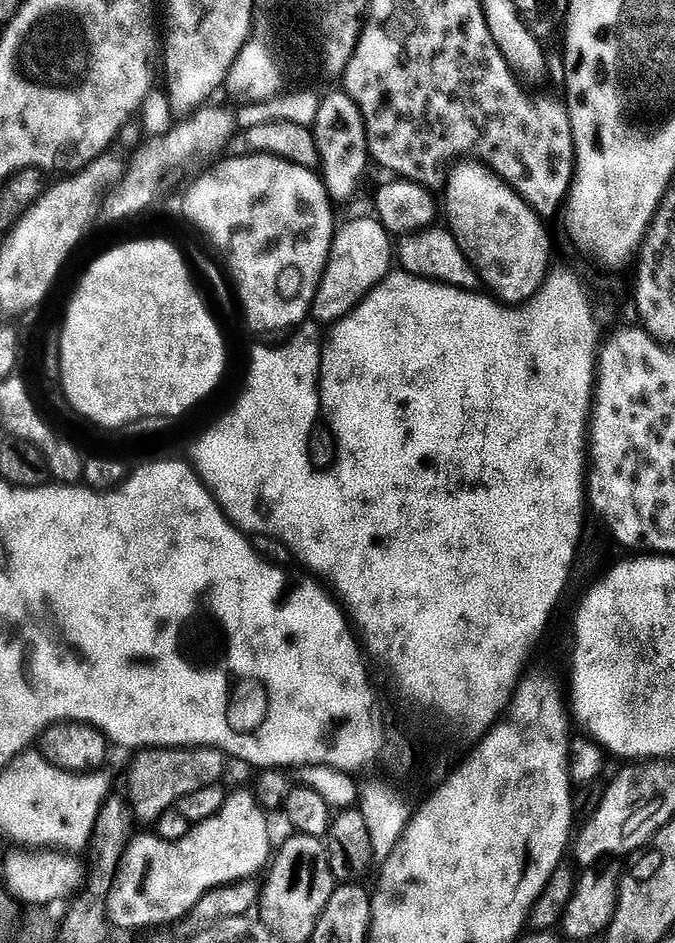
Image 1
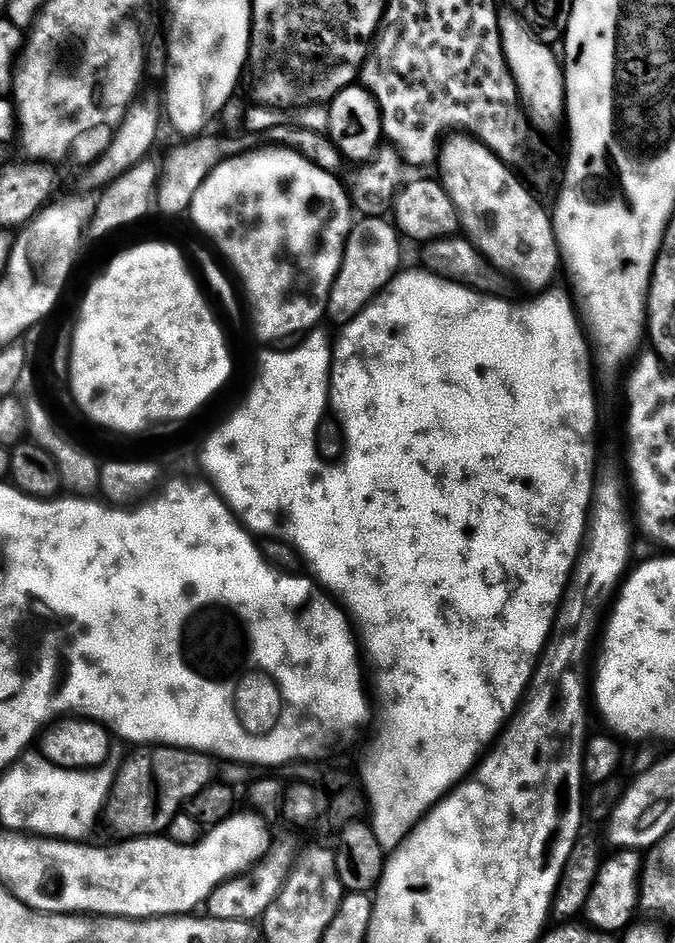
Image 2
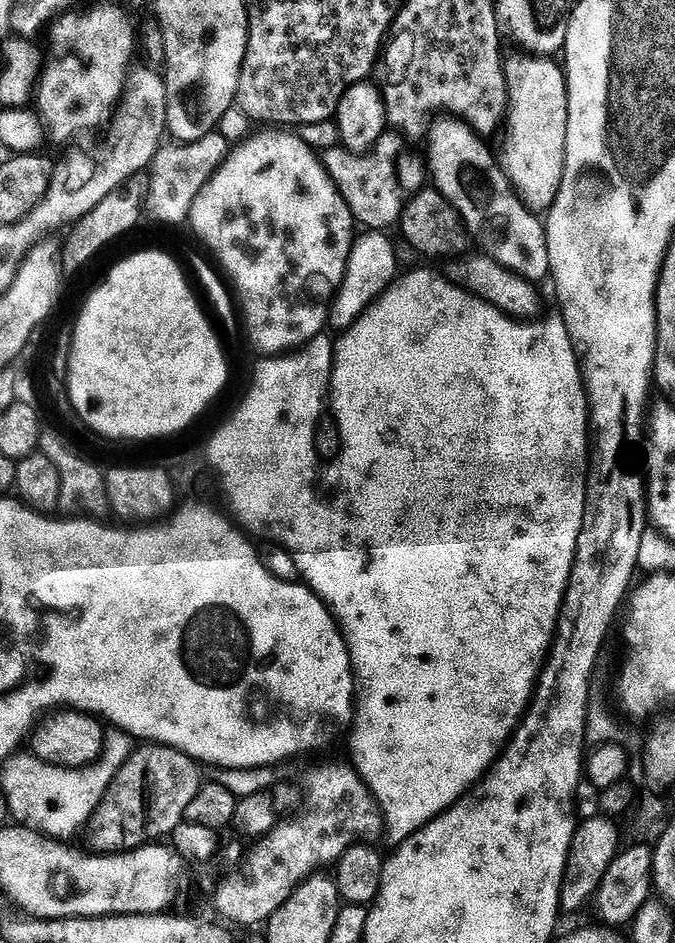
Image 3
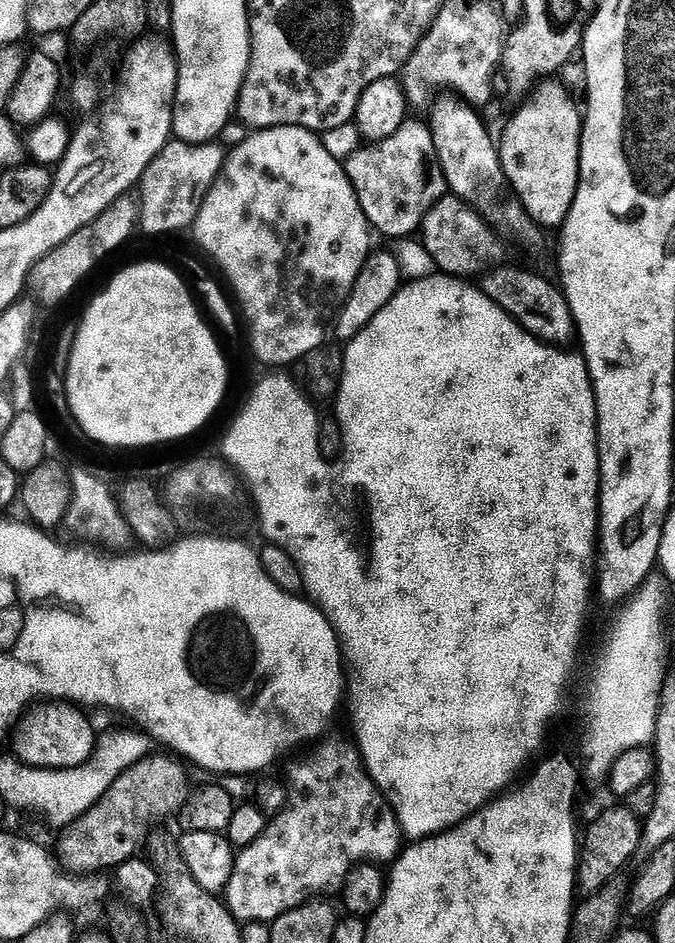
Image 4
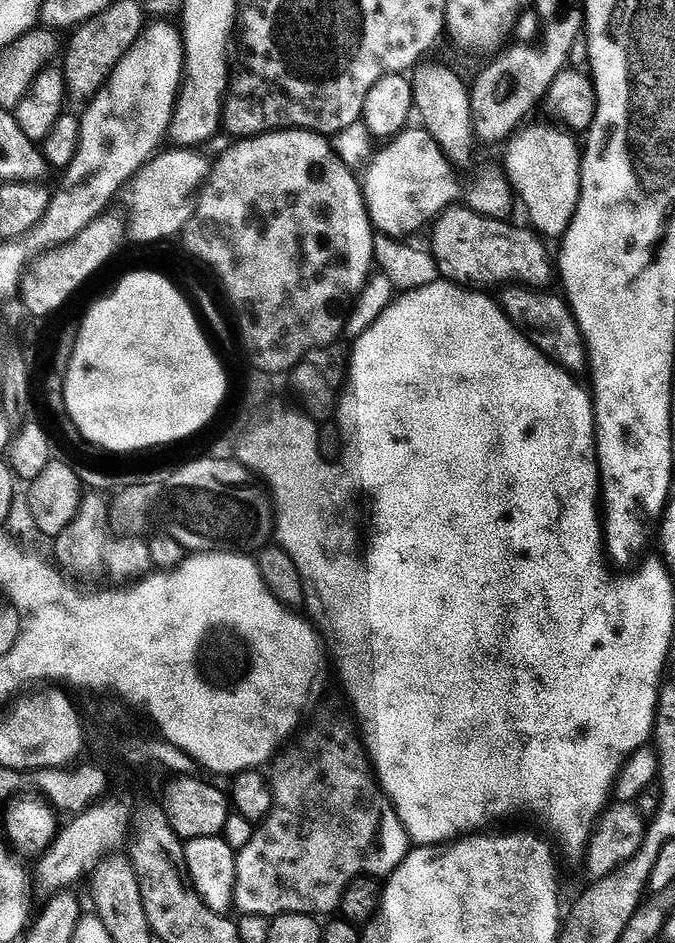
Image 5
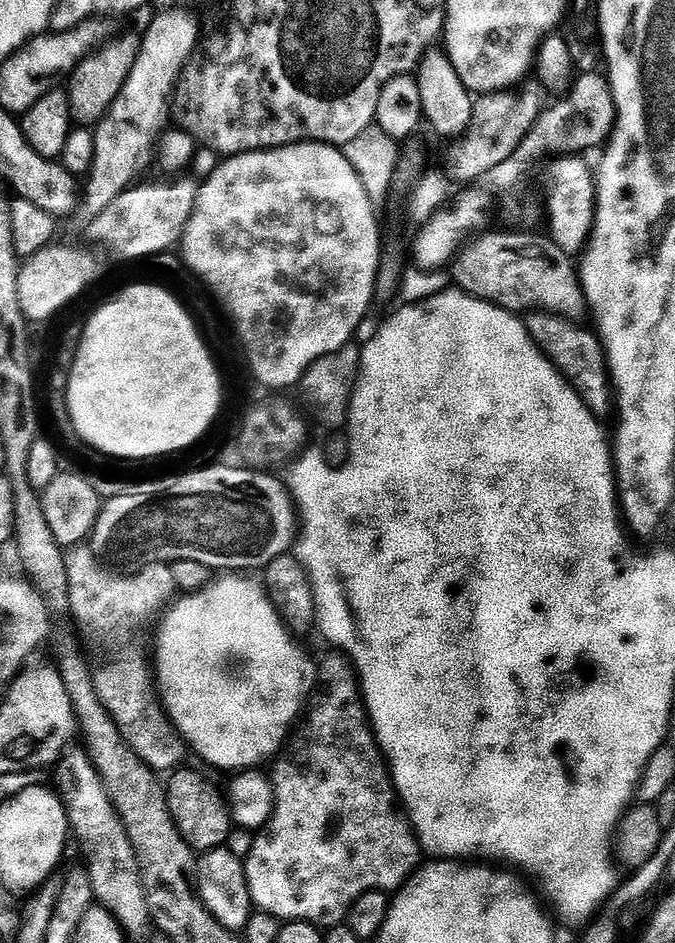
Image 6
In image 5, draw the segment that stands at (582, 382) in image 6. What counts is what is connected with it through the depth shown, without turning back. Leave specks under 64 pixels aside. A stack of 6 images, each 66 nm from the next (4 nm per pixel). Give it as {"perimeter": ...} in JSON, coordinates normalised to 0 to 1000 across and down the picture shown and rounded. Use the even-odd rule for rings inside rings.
{"perimeter":[[[759,299],[739,306],[738,321],[753,334],[753,338],[766,345],[772,352],[782,357],[782,362],[793,369],[807,373],[816,382],[834,387],[843,392],[867,389],[871,386],[871,371],[865,363],[865,355],[847,332],[840,317],[834,313],[801,308],[794,303],[778,303],[770,299]]]}

